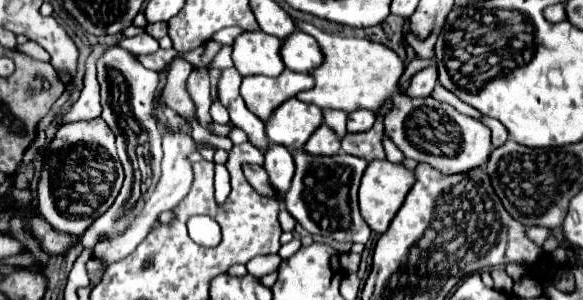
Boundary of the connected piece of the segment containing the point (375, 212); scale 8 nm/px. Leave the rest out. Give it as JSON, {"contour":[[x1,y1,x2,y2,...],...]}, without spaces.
{"contour":[[389,160,369,162,369,166,361,178,361,186,359,186,359,206,361,206,363,220,369,224,371,230,375,230,377,234,383,234,389,228,391,220,395,218,397,210,401,208,413,182,415,182,413,172,403,168,401,164,391,164]]}

